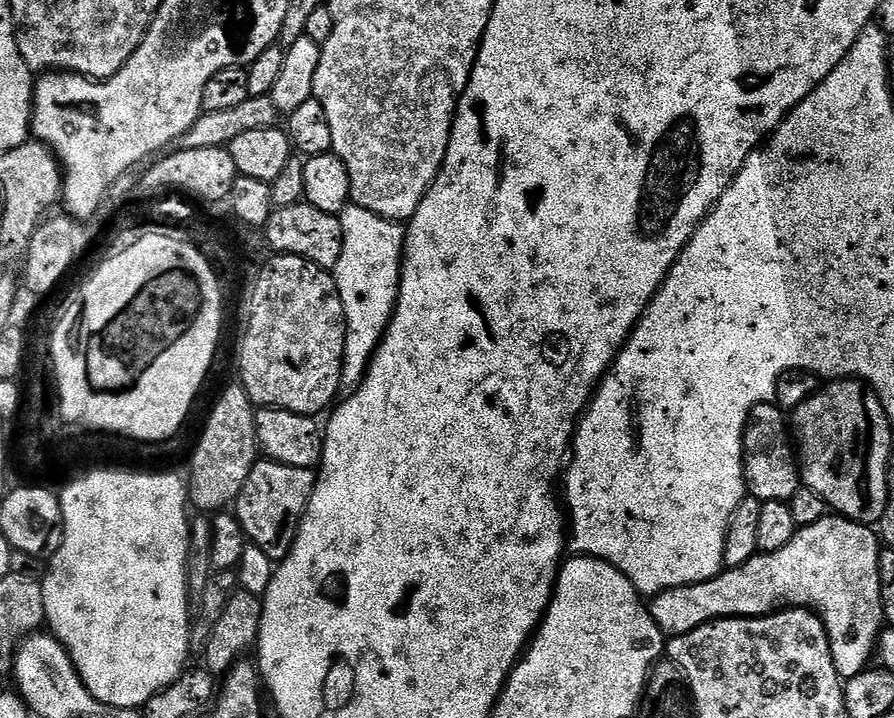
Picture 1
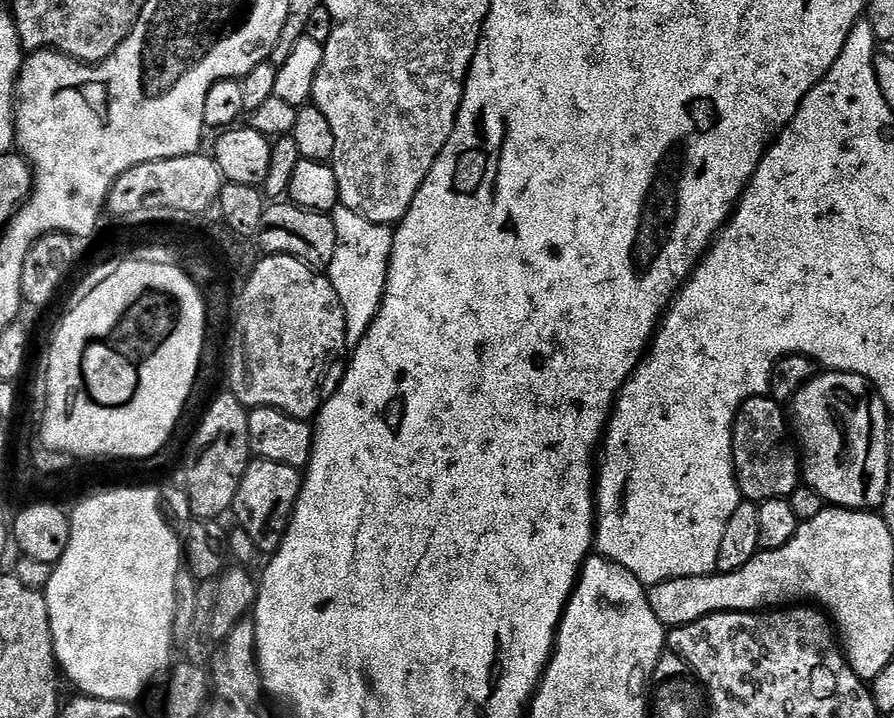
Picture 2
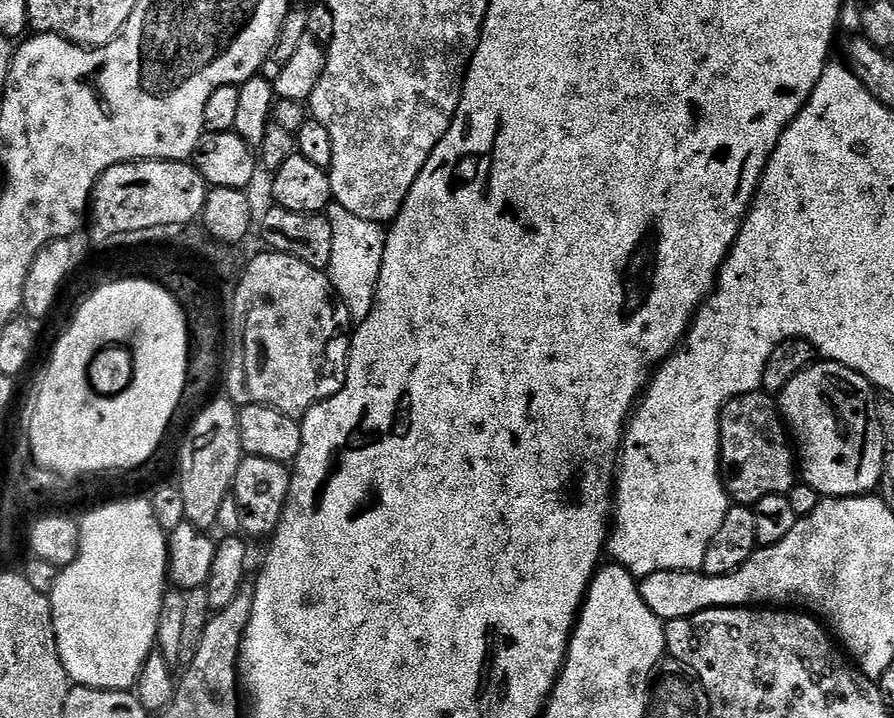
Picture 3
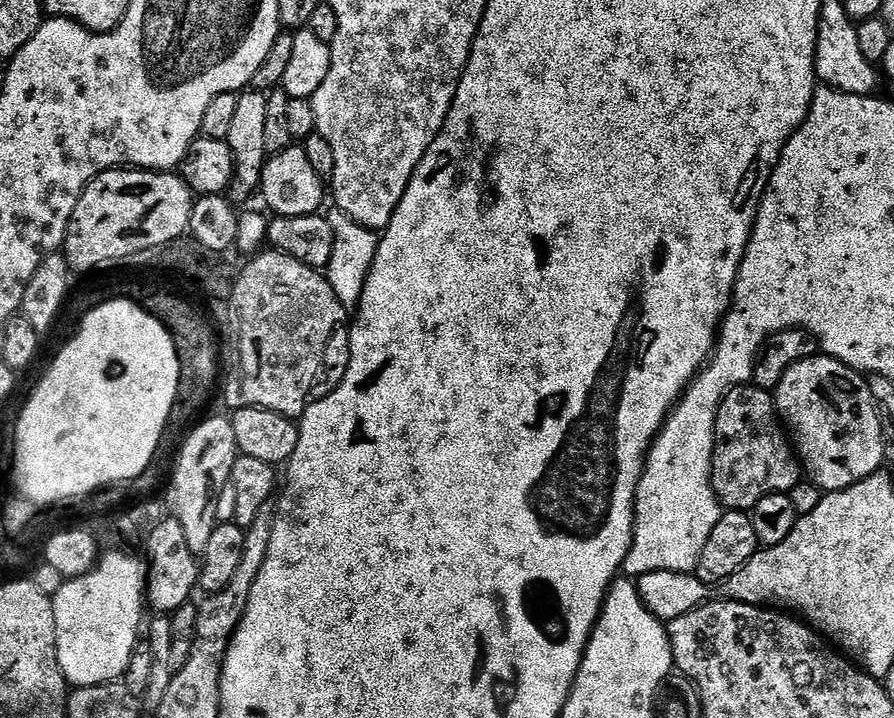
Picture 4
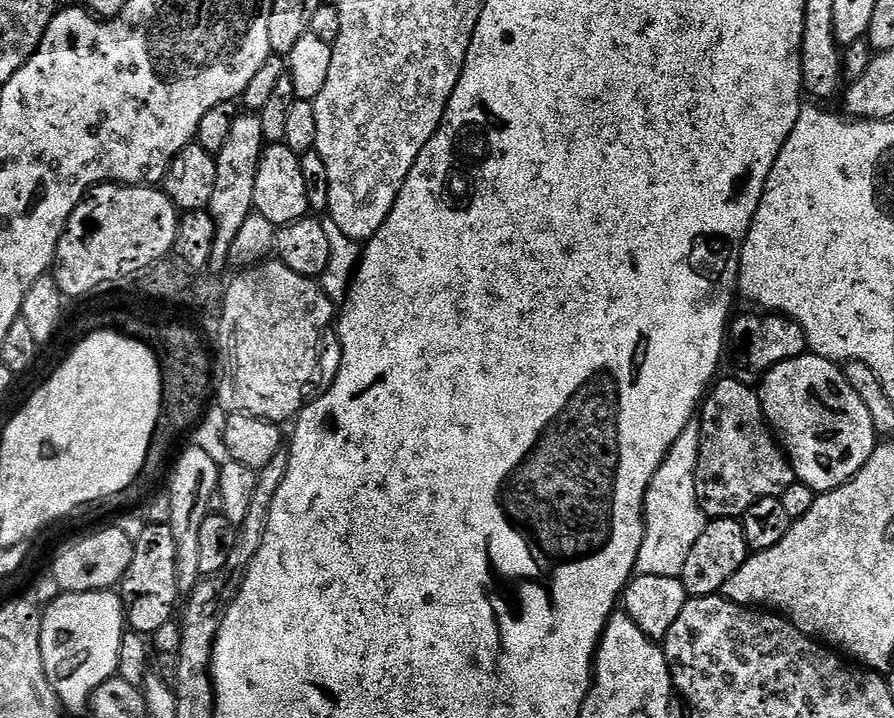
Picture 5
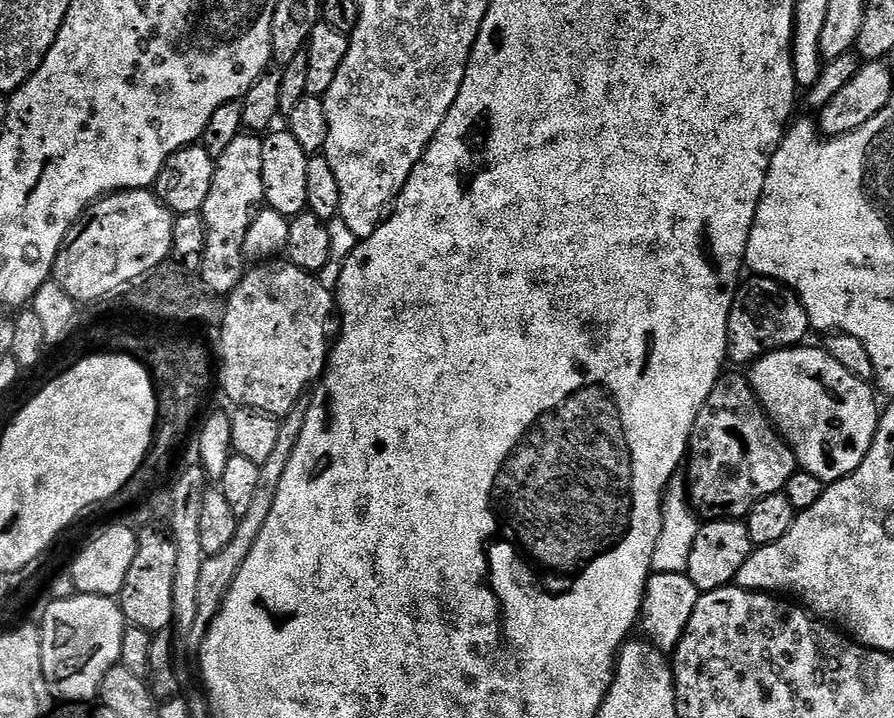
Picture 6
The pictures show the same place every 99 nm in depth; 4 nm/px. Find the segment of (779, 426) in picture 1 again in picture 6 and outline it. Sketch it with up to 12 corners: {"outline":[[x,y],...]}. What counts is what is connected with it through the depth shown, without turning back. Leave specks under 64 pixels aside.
{"outline":[[728,370],[694,422],[688,499],[747,517],[798,465],[747,375]]}

